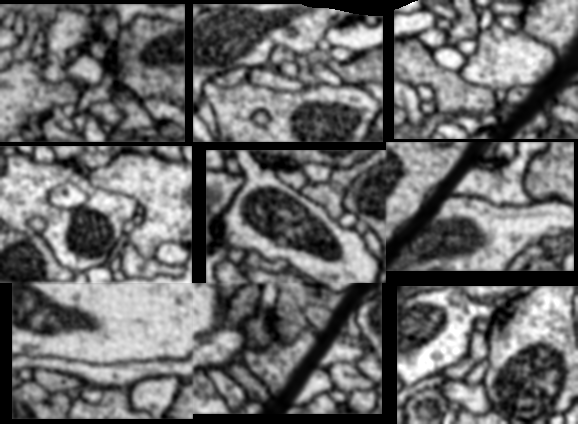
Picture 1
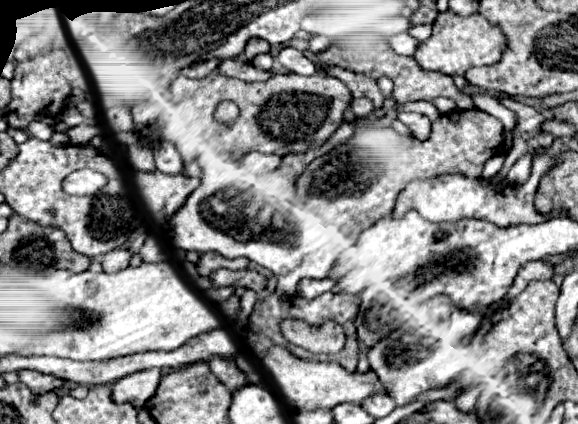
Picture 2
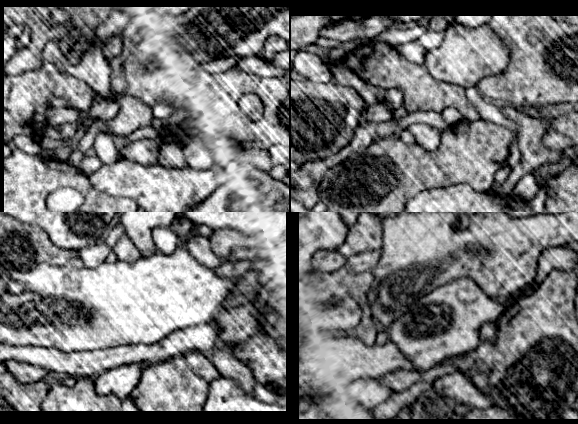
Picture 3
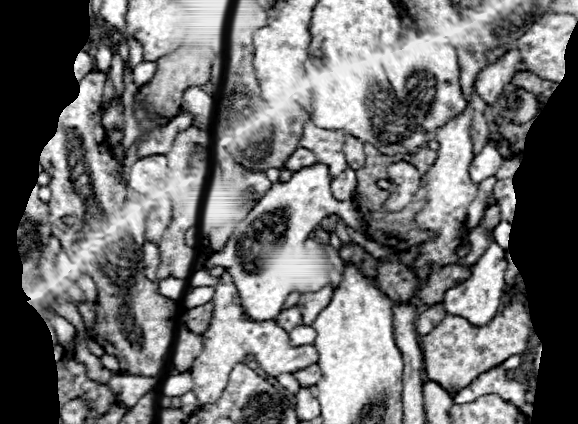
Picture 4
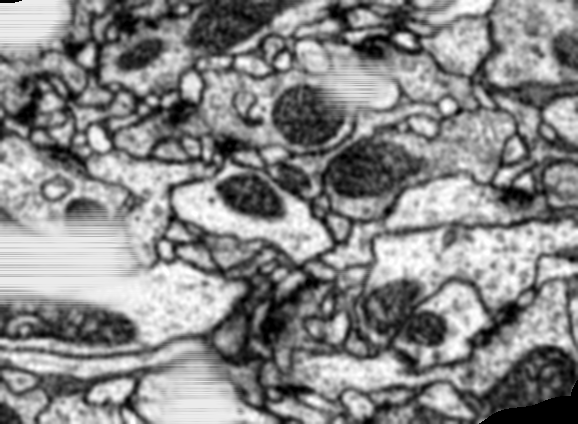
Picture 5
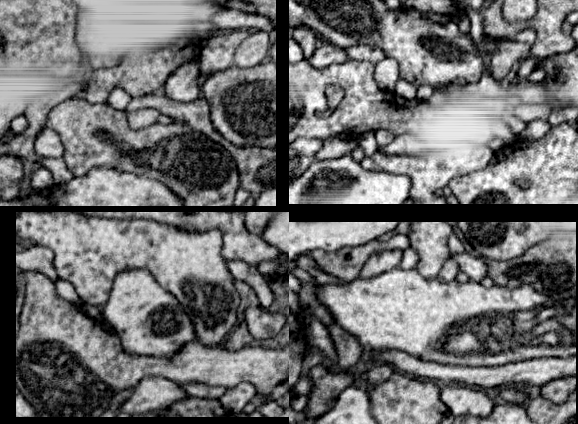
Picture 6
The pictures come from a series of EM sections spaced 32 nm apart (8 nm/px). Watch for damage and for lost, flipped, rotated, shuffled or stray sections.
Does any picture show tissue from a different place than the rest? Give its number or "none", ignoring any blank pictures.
none

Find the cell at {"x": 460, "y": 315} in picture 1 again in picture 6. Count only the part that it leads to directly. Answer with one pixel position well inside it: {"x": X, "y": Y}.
{"x": 150, "y": 322}

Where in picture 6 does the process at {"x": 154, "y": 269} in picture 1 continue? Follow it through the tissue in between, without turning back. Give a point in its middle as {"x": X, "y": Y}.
{"x": 449, "y": 271}

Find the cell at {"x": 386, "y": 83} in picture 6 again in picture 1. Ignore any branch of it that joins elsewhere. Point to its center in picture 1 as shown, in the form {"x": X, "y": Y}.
{"x": 266, "y": 217}

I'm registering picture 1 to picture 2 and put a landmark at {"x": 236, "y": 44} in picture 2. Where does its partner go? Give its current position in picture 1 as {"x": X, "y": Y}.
{"x": 261, "y": 54}

